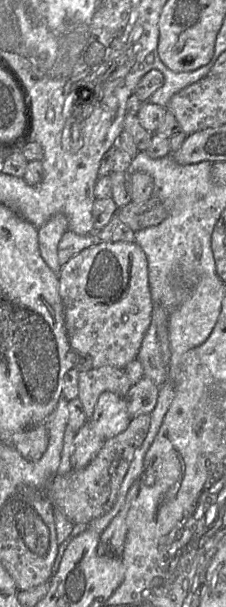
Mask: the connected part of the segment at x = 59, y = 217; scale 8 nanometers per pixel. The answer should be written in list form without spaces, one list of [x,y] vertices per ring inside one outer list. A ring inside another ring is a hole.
[[[61,213],[53,215],[38,228],[40,255],[46,265],[57,275],[62,267],[58,260],[58,244],[66,231],[68,231],[68,220]]]

